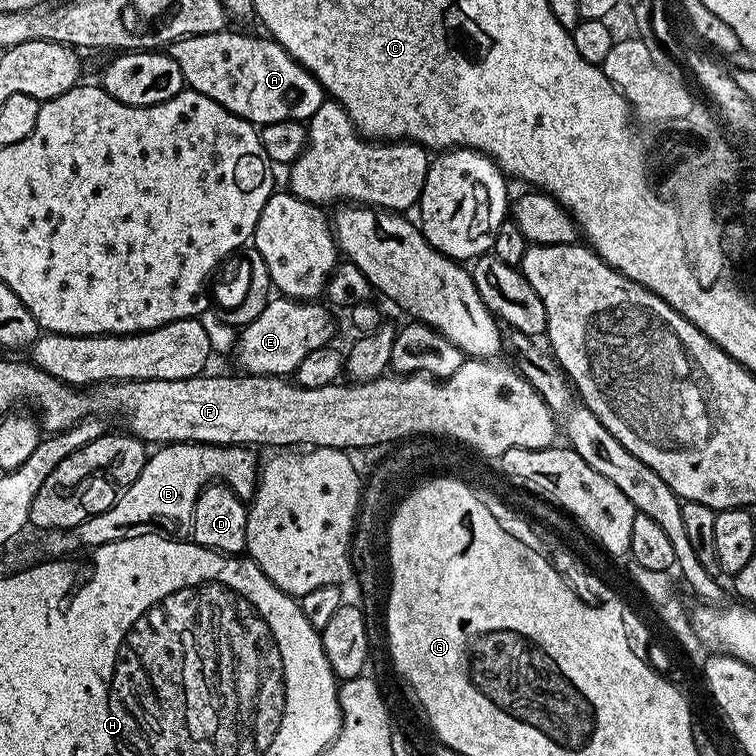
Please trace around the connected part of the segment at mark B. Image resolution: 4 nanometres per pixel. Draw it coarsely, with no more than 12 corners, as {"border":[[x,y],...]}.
{"border":[[157,447],[142,474],[70,536],[94,550],[180,534],[213,482],[256,493],[251,447]]}

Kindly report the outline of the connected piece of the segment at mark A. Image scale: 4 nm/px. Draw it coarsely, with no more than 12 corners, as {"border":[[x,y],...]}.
{"border":[[230,31],[167,45],[185,85],[257,126],[326,98],[278,41]]}

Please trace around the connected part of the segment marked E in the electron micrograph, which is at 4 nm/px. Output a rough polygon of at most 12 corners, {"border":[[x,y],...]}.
{"border":[[269,299],[239,329],[234,357],[249,376],[288,378],[333,343],[329,309]]}

